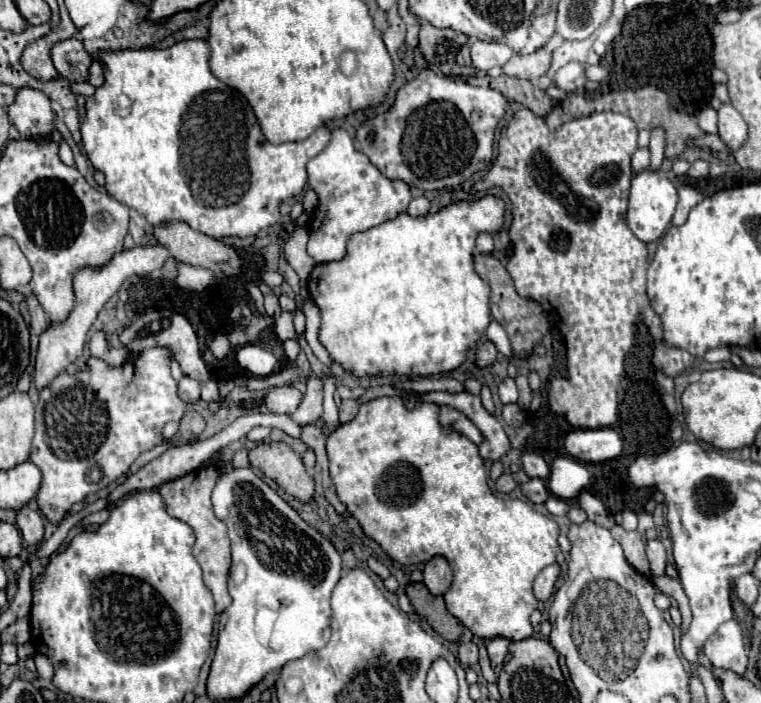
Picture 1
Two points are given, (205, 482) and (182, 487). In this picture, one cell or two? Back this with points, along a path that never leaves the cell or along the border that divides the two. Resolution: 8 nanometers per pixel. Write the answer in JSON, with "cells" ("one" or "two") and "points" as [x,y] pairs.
{"cells":"one","points":[[193,487]]}

